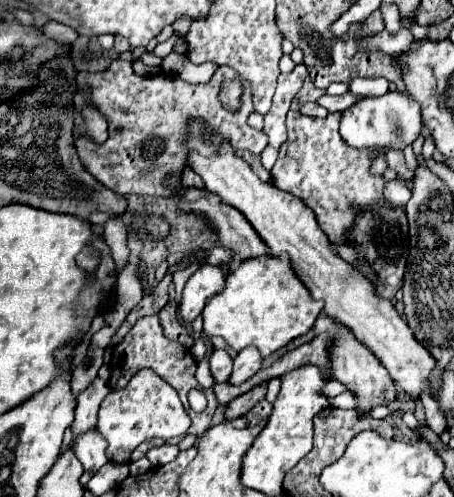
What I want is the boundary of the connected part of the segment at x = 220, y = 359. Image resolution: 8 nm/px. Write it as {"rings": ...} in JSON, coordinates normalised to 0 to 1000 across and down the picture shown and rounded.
{"rings":[[[474,702],[465,722],[460,722],[460,734],[465,734],[465,751],[469,751],[474,771],[500,771],[504,767],[509,742],[513,742],[513,722],[504,718],[500,706]]]}

